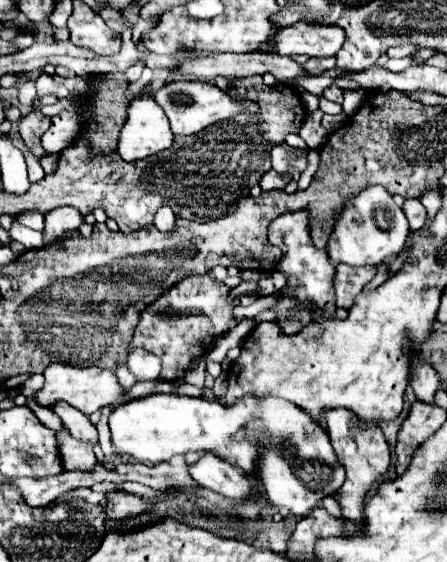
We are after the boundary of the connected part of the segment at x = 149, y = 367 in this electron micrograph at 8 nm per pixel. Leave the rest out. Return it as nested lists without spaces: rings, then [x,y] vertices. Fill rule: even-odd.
[[[132,349],[128,353],[128,369],[138,381],[154,381],[160,377],[160,359],[148,351]]]

